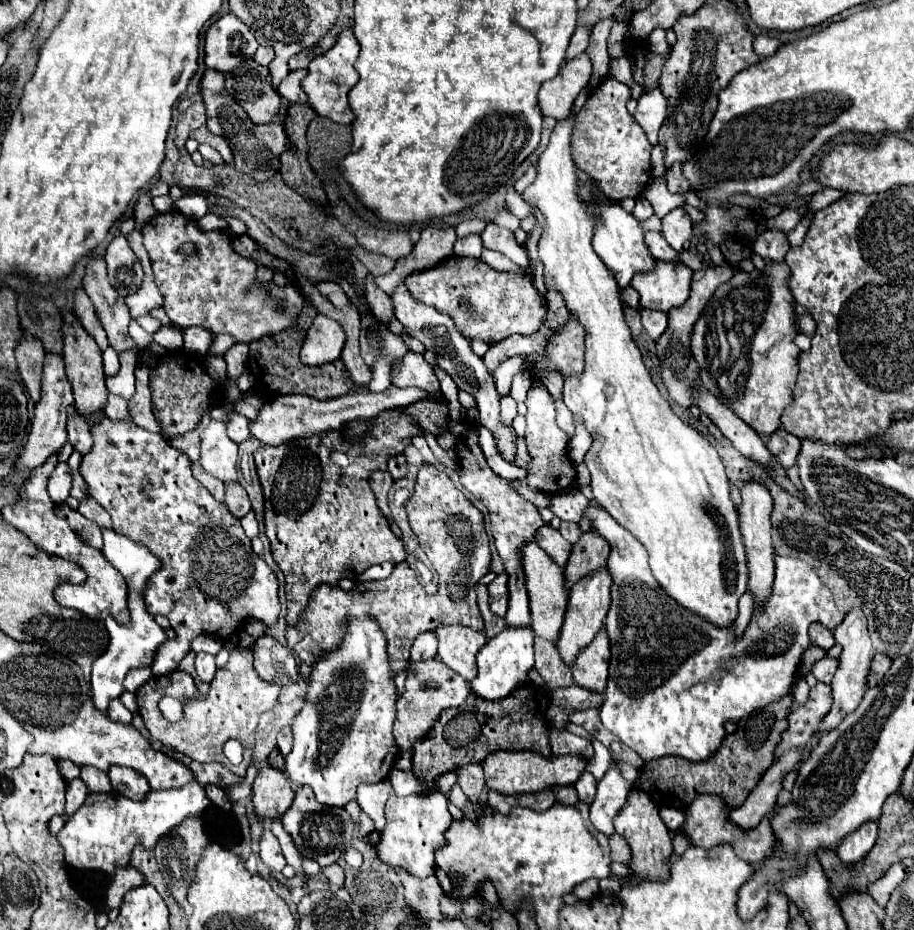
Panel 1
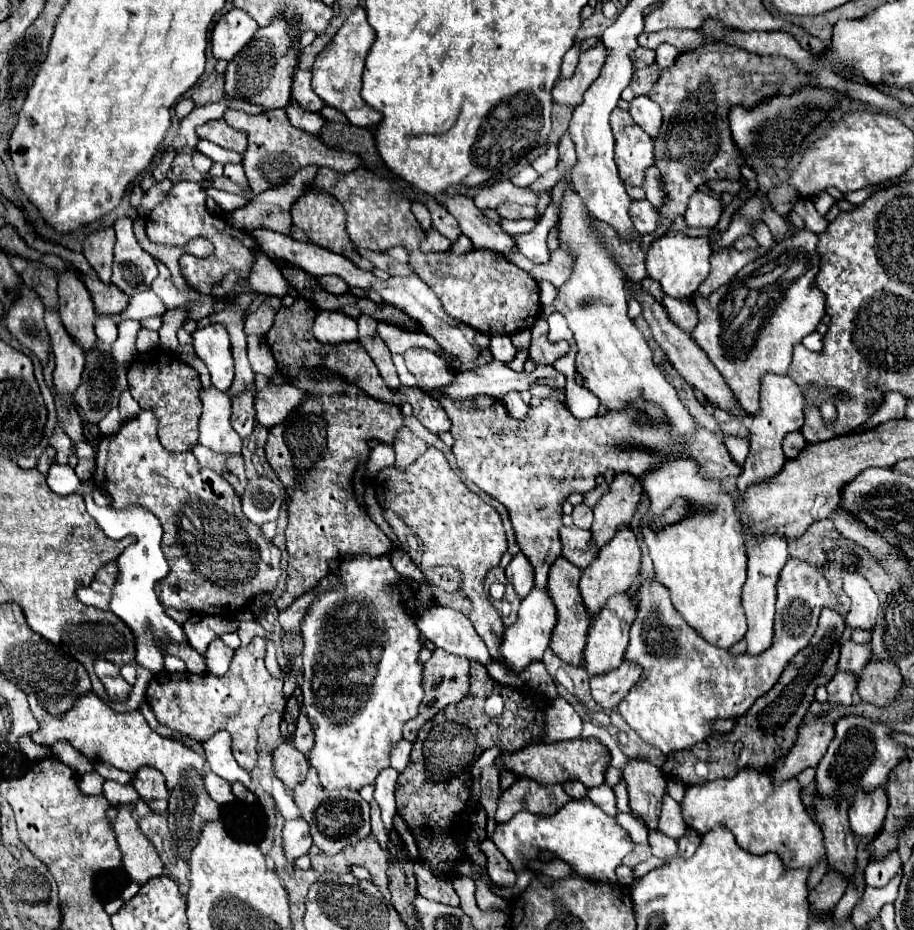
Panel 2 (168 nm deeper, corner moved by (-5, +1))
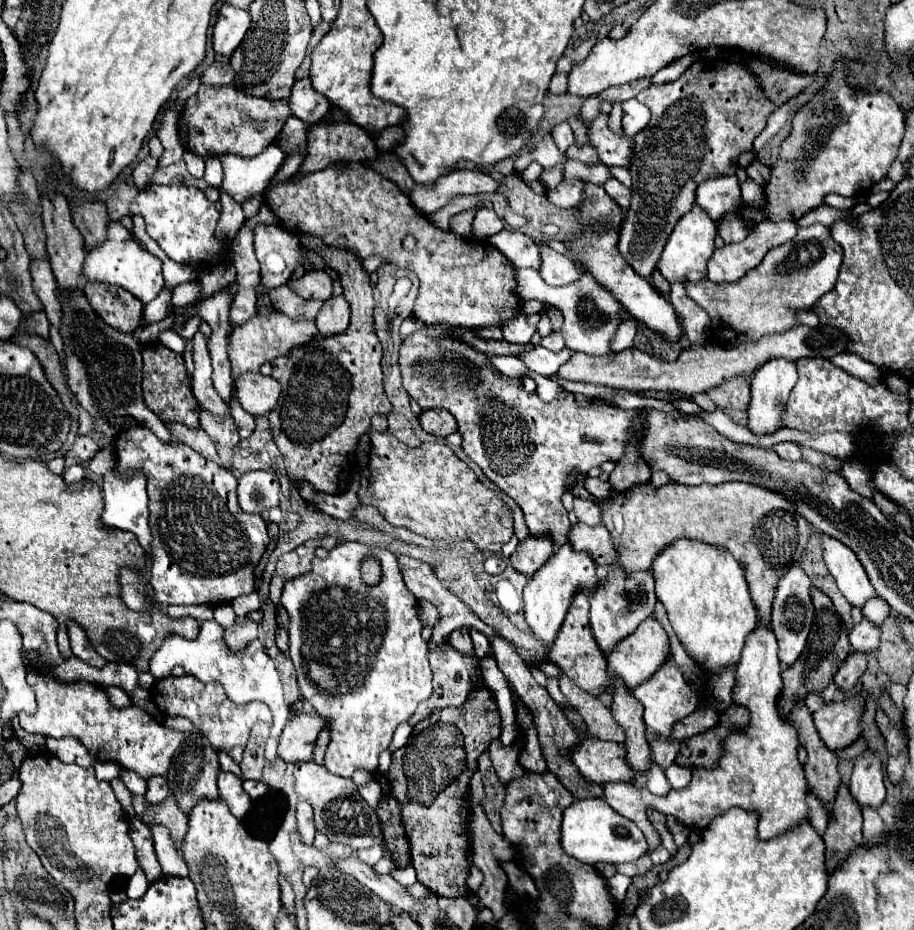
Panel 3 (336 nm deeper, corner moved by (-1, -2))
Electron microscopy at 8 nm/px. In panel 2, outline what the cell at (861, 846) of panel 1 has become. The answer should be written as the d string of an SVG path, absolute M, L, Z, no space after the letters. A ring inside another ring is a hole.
M876 789L876 793L864 793L864 797L856 797L856 805L850 807L850 827L858 839L874 835L882 825L888 809L888 799L884 789Z

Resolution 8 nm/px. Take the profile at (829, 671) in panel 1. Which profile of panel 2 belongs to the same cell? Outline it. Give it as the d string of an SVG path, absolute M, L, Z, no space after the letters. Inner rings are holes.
M848 639L842 645L838 669L860 673L864 669L864 665L870 661L870 657L872 657L872 649L868 643L854 643L852 639Z

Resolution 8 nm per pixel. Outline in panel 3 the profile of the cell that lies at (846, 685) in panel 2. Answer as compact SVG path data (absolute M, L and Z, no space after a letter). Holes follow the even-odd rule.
M850 652L848 660L840 666L840 670L836 672L834 676L834 684L842 690L852 690L854 684L858 682L858 678L864 674L866 670L866 654L860 654L860 652Z

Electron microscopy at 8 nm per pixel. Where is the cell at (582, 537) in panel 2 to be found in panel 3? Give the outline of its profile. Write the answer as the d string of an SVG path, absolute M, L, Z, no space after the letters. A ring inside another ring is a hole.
M578 522L570 528L568 542L576 552L588 552L596 562L596 566L608 566L616 560L616 550L610 542L610 536L604 524L586 526Z

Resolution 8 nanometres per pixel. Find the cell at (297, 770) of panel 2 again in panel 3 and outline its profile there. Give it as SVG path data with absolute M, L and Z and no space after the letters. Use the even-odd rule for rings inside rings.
M314 710L292 716L288 724L284 726L282 736L278 740L278 756L286 764L298 764L298 762L312 760L316 736L324 728L326 728L324 718L320 718L320 714L316 714Z

